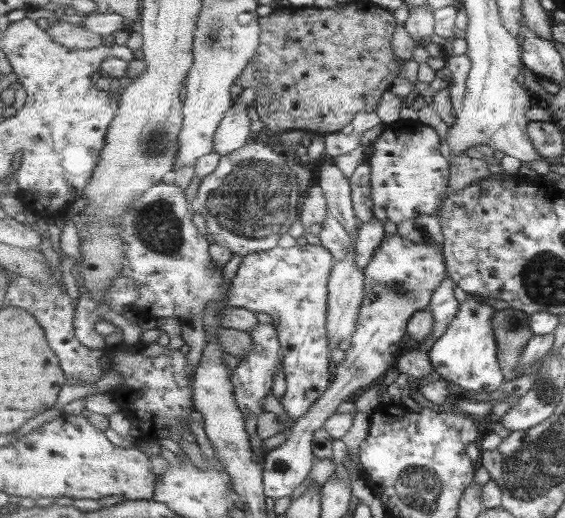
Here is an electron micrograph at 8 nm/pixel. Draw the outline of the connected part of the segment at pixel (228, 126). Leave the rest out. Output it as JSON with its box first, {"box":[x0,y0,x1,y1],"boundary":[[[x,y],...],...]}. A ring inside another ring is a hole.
{"box":[214,100,254,156],"boundary":[[[236,100],[233,109],[221,121],[214,136],[214,152],[219,156],[231,154],[249,142],[251,120],[254,117],[247,108],[244,103]]]}

